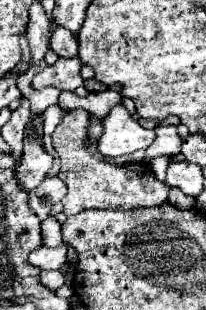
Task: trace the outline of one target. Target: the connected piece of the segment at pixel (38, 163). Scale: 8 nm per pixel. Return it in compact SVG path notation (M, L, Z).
M36 136L24 138L24 156L16 168L16 180L24 192L36 190L36 186L48 176L54 158L40 146Z

